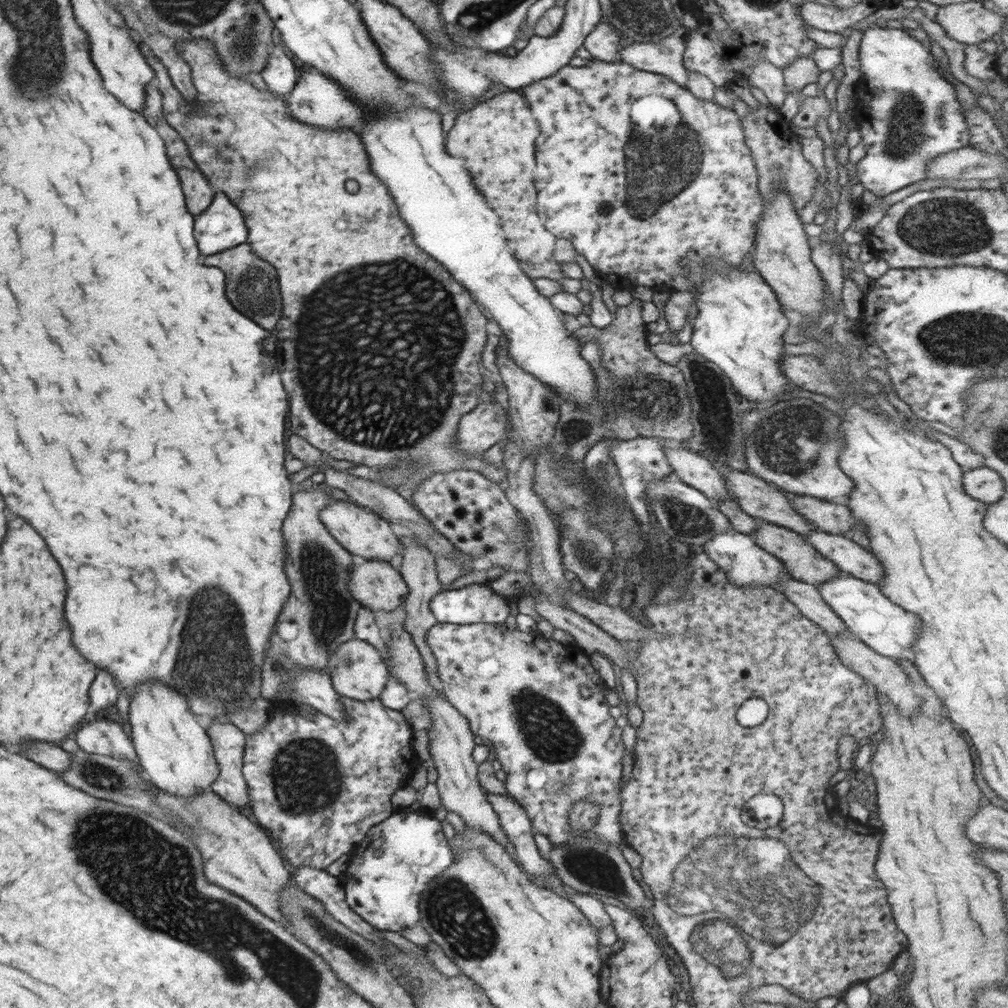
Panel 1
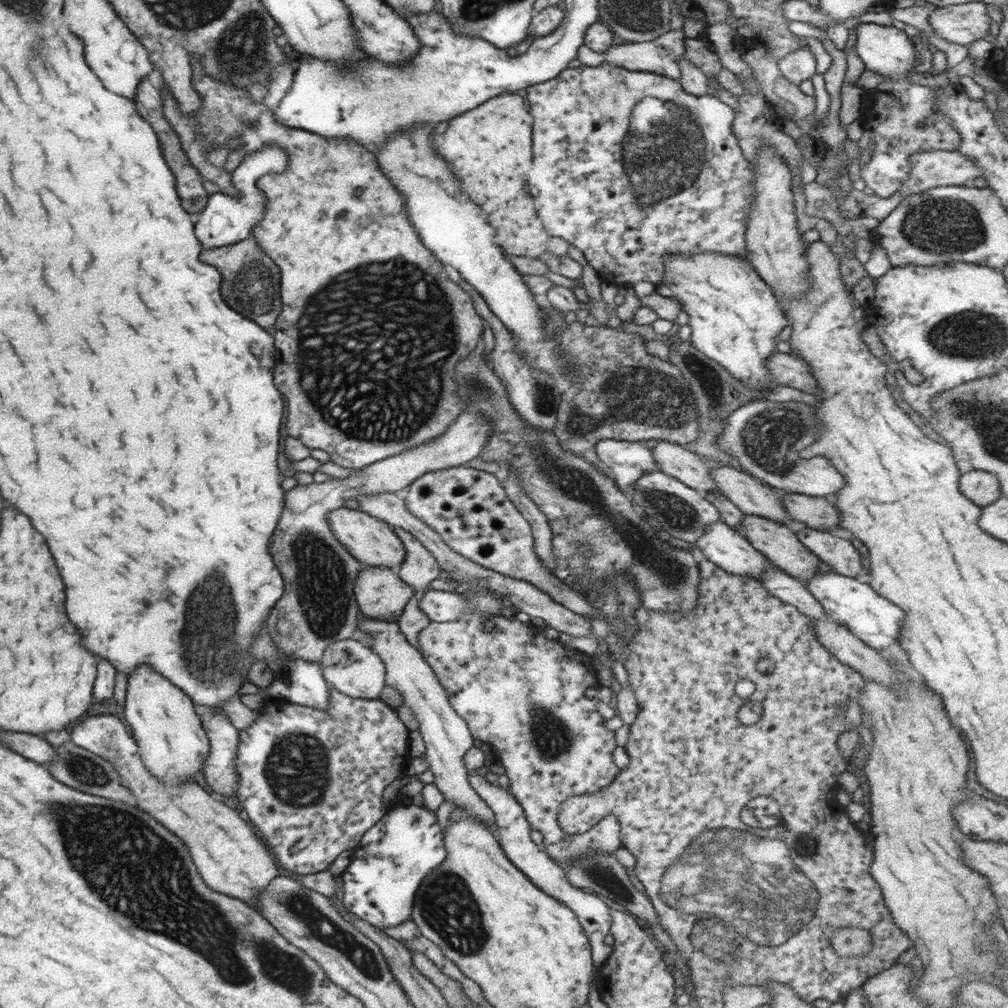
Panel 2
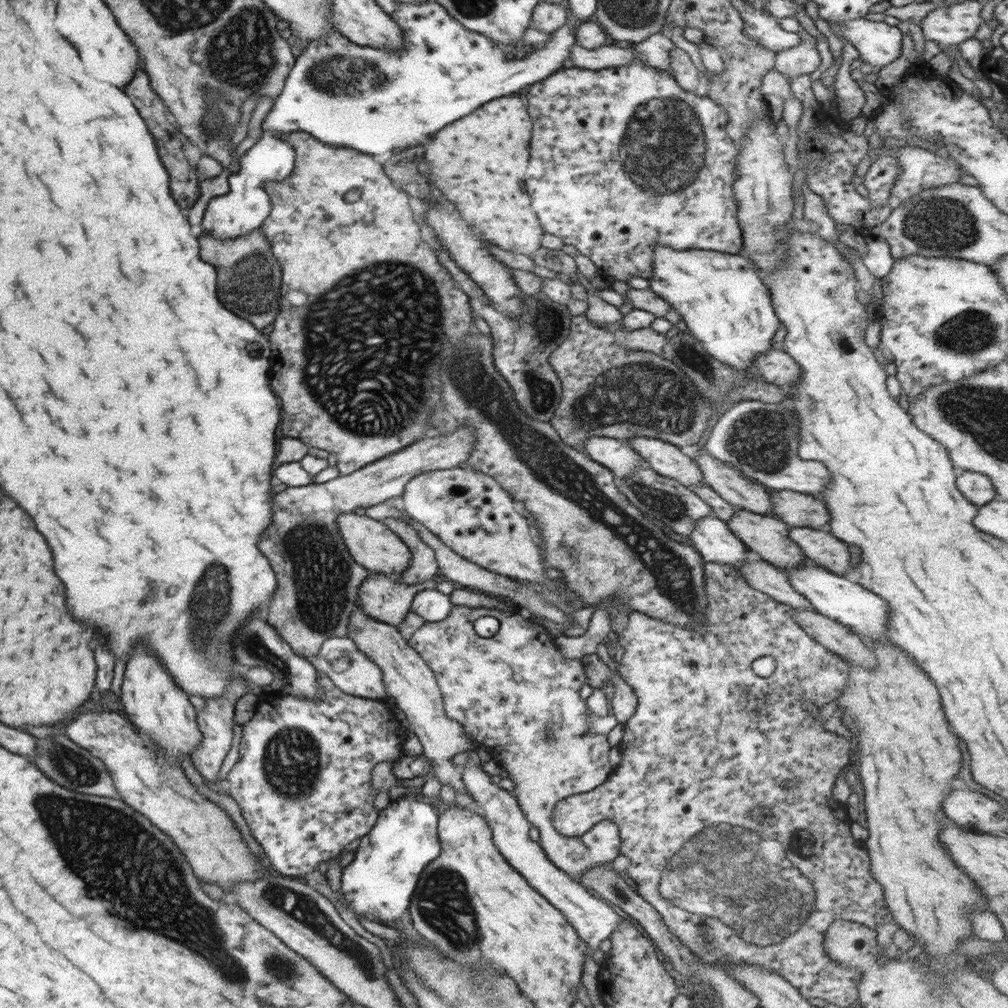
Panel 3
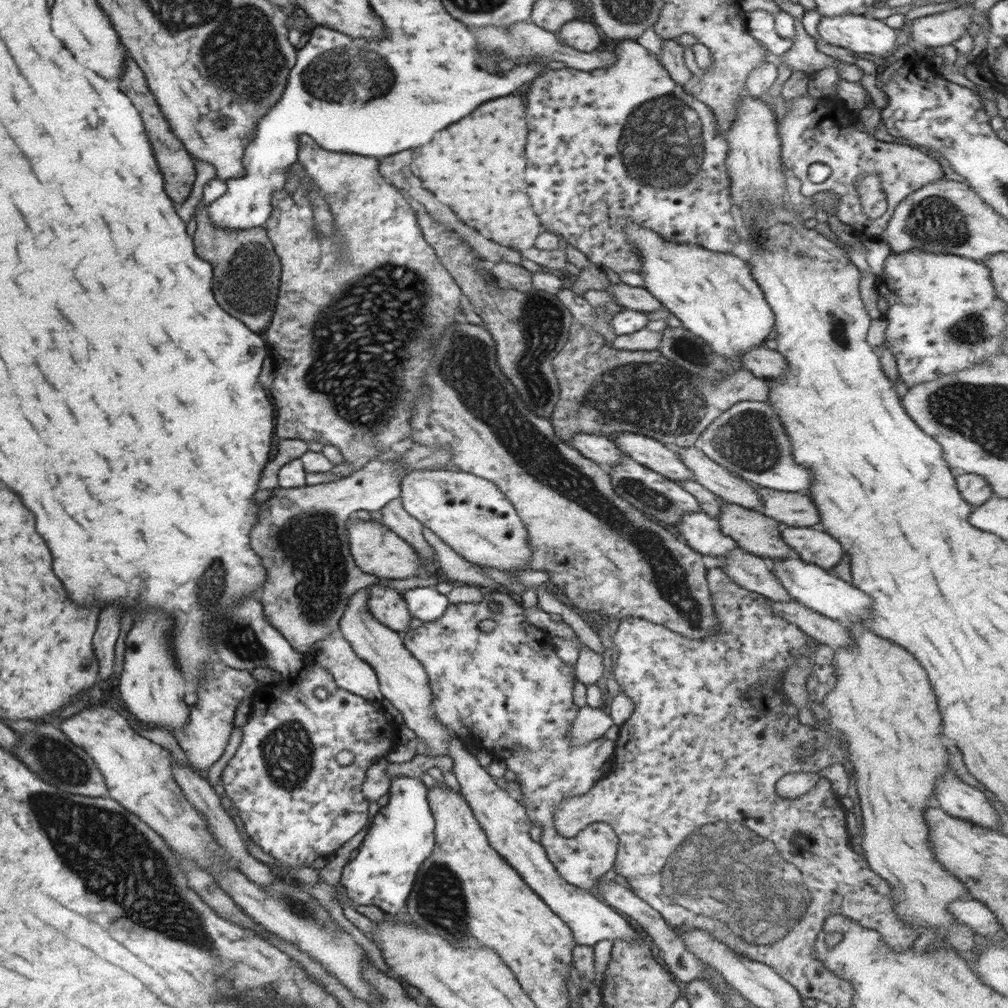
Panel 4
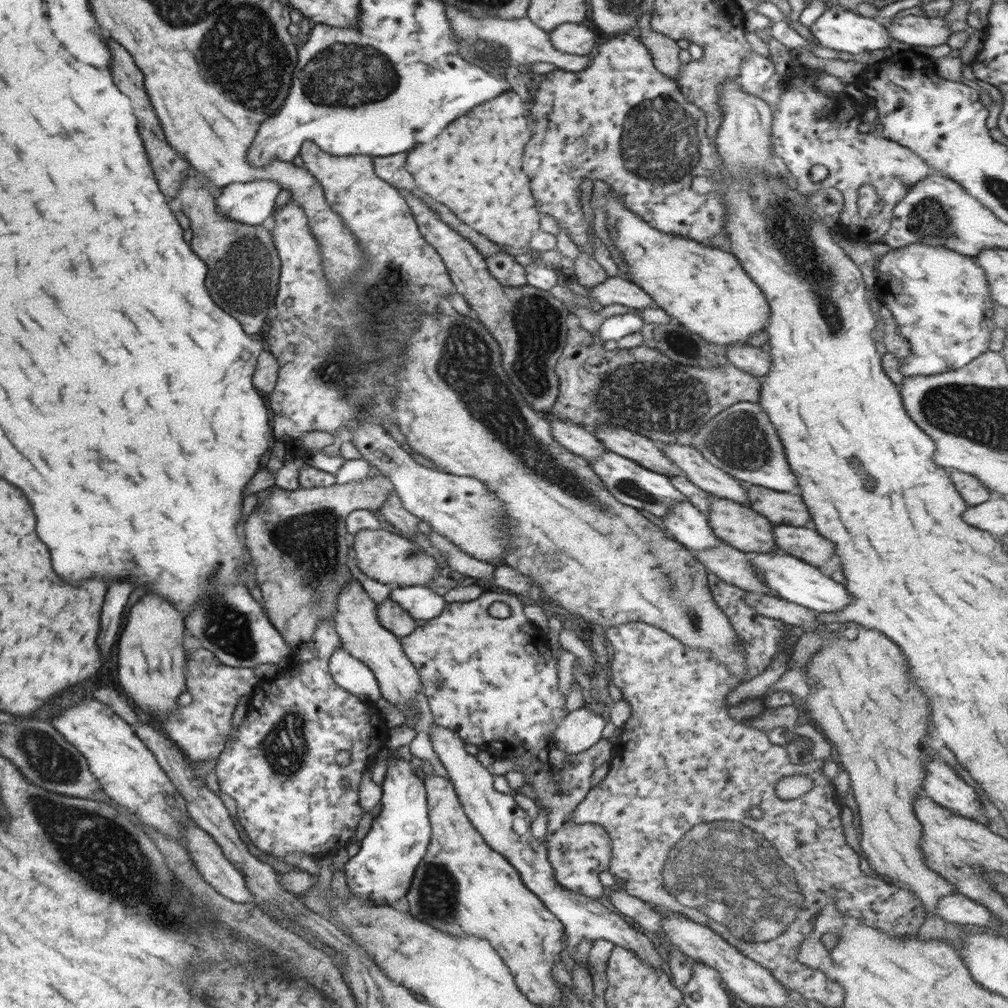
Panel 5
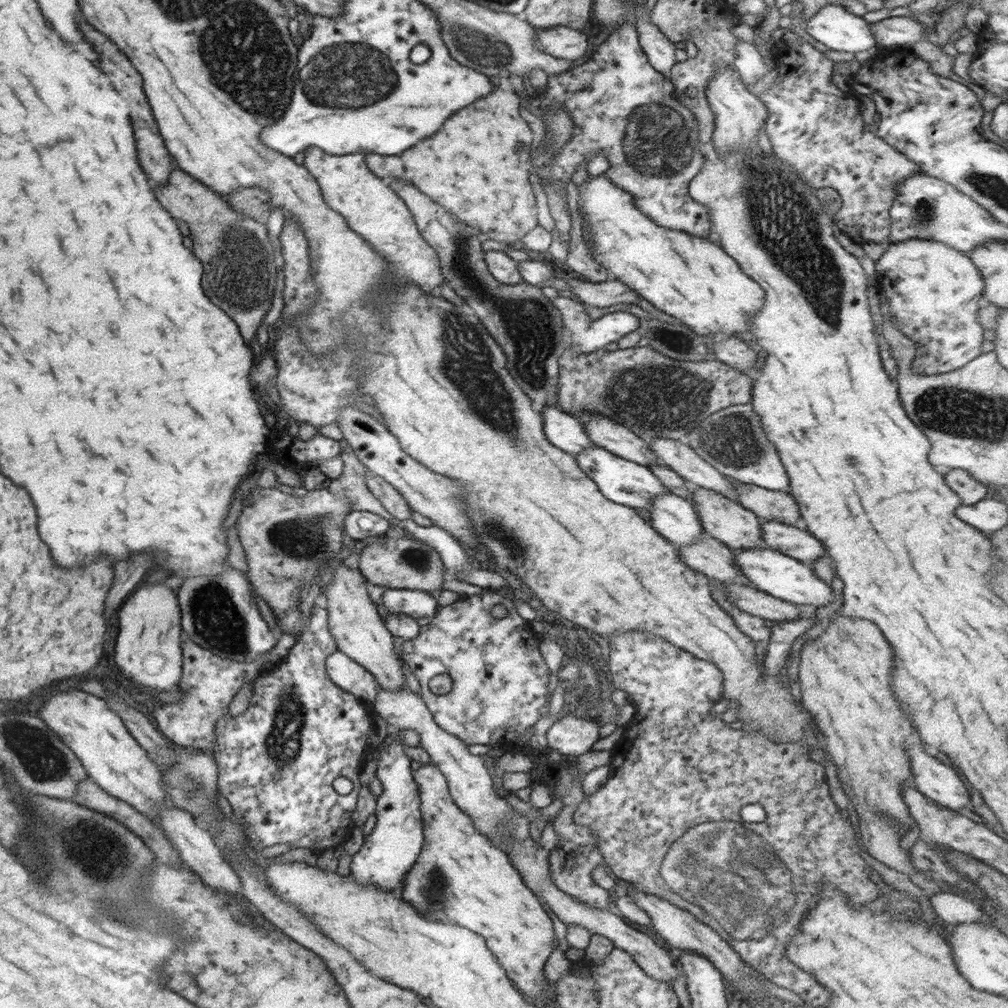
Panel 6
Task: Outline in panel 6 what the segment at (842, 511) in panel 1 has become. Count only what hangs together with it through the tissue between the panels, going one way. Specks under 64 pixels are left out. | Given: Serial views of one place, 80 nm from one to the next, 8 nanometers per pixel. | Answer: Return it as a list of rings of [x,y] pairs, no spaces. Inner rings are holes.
[[[739,483],[734,487],[738,492],[738,502],[758,518],[787,525],[802,525],[798,503],[790,493],[768,490],[755,484]]]

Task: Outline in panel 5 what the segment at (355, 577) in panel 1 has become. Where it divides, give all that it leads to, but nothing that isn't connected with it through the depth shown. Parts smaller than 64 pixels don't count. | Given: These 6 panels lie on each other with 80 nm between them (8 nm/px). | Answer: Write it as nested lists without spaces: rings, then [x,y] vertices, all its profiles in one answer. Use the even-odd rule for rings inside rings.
[[[389,597],[384,599],[380,605],[376,604],[375,613],[380,624],[399,638],[412,634],[417,627],[415,620],[408,615],[408,612]]]

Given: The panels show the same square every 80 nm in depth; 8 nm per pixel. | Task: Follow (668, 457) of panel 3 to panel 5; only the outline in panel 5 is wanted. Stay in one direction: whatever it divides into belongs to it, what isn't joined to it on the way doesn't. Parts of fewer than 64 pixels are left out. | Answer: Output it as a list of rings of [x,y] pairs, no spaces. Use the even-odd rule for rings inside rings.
[[[608,423],[598,425],[591,431],[608,451],[667,477],[682,475],[678,466],[663,453],[661,445],[652,439]]]

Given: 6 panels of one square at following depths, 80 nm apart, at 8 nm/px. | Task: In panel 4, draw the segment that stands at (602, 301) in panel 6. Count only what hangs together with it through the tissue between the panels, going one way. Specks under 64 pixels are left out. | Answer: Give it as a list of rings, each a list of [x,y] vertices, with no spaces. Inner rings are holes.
[[[620,281],[616,284],[610,283],[606,290],[617,304],[630,310],[654,312],[663,308],[661,302],[658,302],[658,299],[644,287],[630,286]]]

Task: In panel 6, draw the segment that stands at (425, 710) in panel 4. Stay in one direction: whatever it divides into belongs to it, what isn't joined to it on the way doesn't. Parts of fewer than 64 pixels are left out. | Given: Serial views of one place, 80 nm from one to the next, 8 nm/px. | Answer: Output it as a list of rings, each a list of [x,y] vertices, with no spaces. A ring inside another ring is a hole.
[[[343,565],[334,569],[334,576],[330,578],[330,582],[325,585],[326,589],[323,590],[323,594],[326,596],[326,612],[324,614],[328,614],[327,621],[330,634],[334,637],[337,650],[354,659],[354,662],[371,672],[379,687],[389,691],[406,689],[406,675],[402,671],[402,661],[398,659],[398,655],[394,651],[394,636],[386,628],[380,614],[378,614],[376,605],[370,599],[367,584],[367,580],[358,569],[348,568],[348,566]]]

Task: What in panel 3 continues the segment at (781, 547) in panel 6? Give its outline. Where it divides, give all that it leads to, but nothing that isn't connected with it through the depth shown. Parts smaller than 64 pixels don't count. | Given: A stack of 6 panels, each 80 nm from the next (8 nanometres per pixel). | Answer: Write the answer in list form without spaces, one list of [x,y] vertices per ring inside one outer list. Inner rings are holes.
[[[792,527],[789,537],[802,549],[810,563],[842,576],[853,570],[848,546],[832,534],[820,529]]]

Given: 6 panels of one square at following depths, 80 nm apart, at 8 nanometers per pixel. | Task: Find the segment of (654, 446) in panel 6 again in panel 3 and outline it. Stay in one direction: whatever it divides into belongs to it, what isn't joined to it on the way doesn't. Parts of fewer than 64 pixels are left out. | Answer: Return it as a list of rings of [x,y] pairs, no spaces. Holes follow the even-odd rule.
[[[703,448],[693,458],[705,484],[736,508],[774,516],[765,486],[744,477],[737,469],[724,465]]]

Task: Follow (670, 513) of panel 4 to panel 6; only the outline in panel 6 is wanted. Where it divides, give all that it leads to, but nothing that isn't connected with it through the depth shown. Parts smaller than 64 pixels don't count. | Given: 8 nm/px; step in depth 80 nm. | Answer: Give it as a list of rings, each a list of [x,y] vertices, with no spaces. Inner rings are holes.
[[[592,445],[590,448],[575,455],[578,466],[592,479],[597,485],[598,490],[608,498],[618,504],[630,508],[651,507],[651,500],[662,493],[670,493],[669,490],[652,474],[649,467],[638,464],[637,462],[616,456],[608,452],[605,448]]]

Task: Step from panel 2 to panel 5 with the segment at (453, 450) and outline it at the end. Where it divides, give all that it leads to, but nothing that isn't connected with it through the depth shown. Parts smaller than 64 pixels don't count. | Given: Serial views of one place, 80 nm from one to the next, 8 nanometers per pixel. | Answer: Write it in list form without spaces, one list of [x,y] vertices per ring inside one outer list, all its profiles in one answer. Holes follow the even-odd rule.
[[[372,467],[361,483],[334,483],[328,487],[301,487],[295,491],[274,485],[257,492],[257,505],[242,526],[245,546],[251,565],[256,567],[256,583],[261,587],[267,618],[292,649],[311,639],[319,620],[332,621],[336,616],[335,602],[340,589],[356,582],[347,566],[348,545],[352,537],[347,531],[345,519],[353,510],[369,509],[377,513],[387,494],[394,490],[391,481]]]

